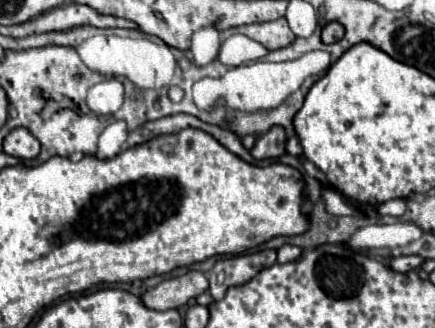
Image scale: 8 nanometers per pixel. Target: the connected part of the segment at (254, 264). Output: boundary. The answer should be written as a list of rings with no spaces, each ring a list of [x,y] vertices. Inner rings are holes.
[[[265,249],[259,253],[247,253],[247,255],[233,255],[229,259],[221,259],[215,263],[213,271],[207,273],[209,279],[209,293],[213,299],[221,299],[229,287],[239,287],[243,283],[249,283],[263,267],[271,267],[277,263],[277,251]],[[225,273],[223,283],[217,283],[217,275]]]

